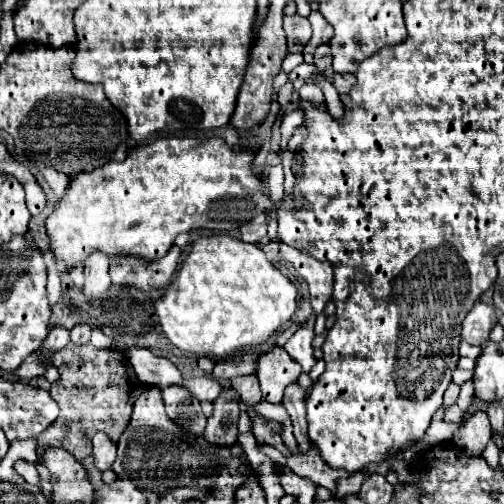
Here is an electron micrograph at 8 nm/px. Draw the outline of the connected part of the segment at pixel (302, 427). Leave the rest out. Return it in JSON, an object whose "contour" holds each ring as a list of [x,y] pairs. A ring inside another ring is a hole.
{"contour":[[[292,383],[286,387],[284,391],[284,399],[282,399],[282,405],[286,407],[288,415],[290,415],[290,421],[292,421],[292,427],[294,427],[294,437],[296,437],[296,443],[298,443],[298,449],[302,455],[306,455],[312,447],[312,441],[306,433],[306,391],[298,385],[298,383]]]}

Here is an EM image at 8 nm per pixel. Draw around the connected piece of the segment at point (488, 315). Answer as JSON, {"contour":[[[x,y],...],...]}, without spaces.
{"contour":[[[478,301],[472,311],[468,313],[468,317],[464,319],[462,325],[462,337],[464,341],[468,341],[470,345],[480,345],[488,341],[488,335],[492,331],[492,327],[496,325],[496,313],[490,305]]]}

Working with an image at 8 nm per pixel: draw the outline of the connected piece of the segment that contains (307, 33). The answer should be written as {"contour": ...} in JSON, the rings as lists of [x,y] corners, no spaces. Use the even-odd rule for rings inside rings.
{"contour":[[[300,15],[284,17],[284,31],[286,31],[286,41],[288,41],[290,53],[302,53],[306,43],[312,37],[312,27],[310,27],[308,19],[304,19]]]}

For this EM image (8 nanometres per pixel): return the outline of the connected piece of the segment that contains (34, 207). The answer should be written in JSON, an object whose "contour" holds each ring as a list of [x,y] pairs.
{"contour":[[[36,179],[26,181],[26,183],[24,183],[24,191],[26,191],[26,205],[28,205],[28,211],[30,211],[32,217],[36,217],[36,215],[42,213],[42,209],[46,207],[44,191],[42,191],[42,187],[36,183]]]}

